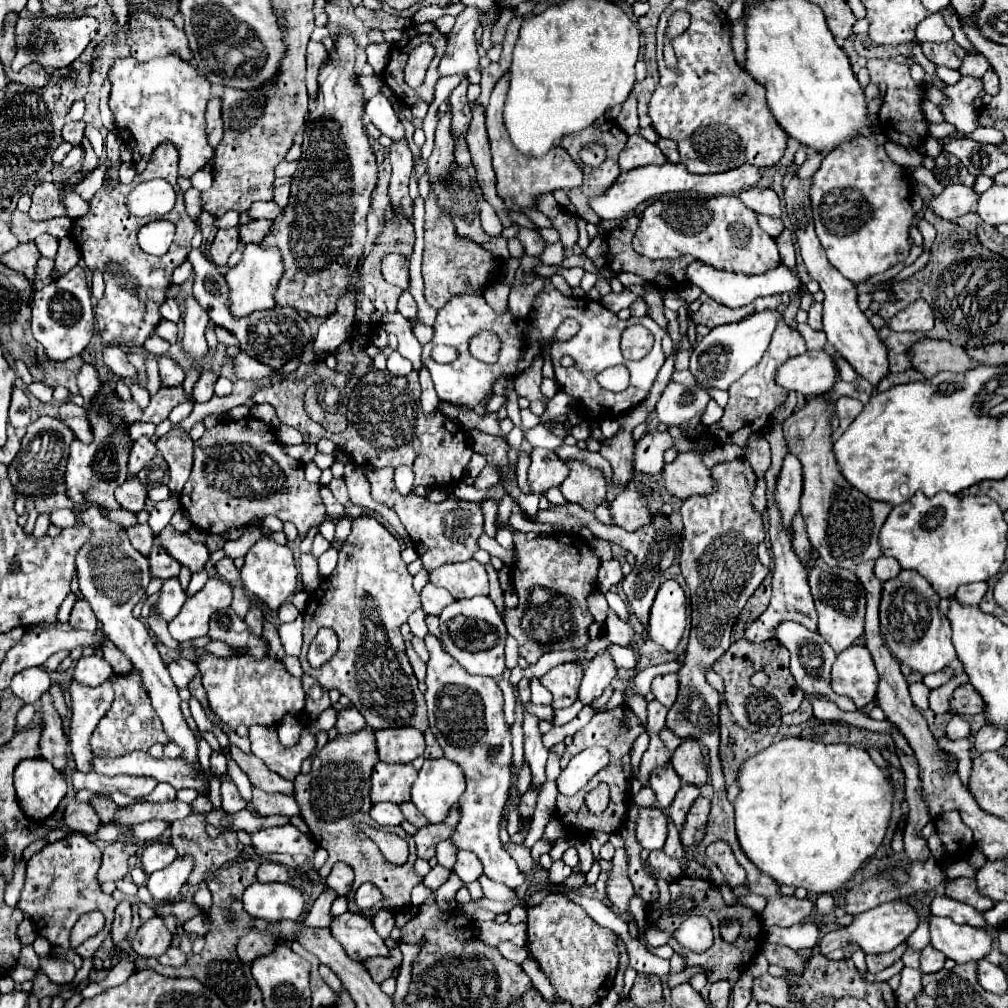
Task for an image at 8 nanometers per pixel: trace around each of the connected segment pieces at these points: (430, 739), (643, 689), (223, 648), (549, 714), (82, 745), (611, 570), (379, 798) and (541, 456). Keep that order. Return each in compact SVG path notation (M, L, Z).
M431 730L425 732L425 742L427 742L427 748L425 748L425 754L423 754L425 758L441 758L443 756L443 750L437 744L437 740L435 740L435 736L433 736Z
M673 660L673 662L665 662L665 664L659 664L659 666L649 666L645 670L641 670L635 678L633 678L633 694L639 694L639 696L645 696L649 692L649 684L651 680L657 676L657 674L665 674L665 672L677 672L675 668L683 666L683 662L679 660Z
M213 640L210 641L204 648L204 651L215 654L218 657L228 657L230 655L242 655L241 651L228 647L225 643Z
M527 704L525 708L529 708L539 720L547 720L547 722L553 722L553 708L551 706L535 706L535 704Z
M77 682L69 686L71 694L71 718L69 718L69 748L75 756L77 770L89 772L89 760L93 758L89 750L89 738L113 702L113 688L109 682L103 682L97 688L85 688Z
M611 558L607 562L601 562L601 568L599 568L599 590L605 594L609 590L609 586L613 584L619 584L623 580L623 574L621 574L621 564Z
M377 762L371 774L369 798L377 802L407 802L411 800L411 786L417 778L417 770L411 764L383 764Z
M535 448L531 452L531 466L529 466L529 488L533 494L545 492L551 486L559 486L567 478L567 464L557 458L553 450Z

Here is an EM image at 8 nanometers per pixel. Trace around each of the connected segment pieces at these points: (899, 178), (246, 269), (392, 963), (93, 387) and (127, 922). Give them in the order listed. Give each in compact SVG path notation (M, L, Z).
M861 136L857 138L857 142L849 146L835 148L823 158L819 170L813 174L811 180L813 184L809 190L809 198L811 198L817 236L827 252L829 262L845 278L849 278L855 284L865 282L869 276L881 274L909 256L911 244L907 240L907 230L913 220L911 198L907 204L907 194L911 196L911 184L907 182L909 176L903 166L889 160L883 146L875 138Z
M247 244L243 250L243 258L237 266L229 268L225 274L225 282L229 286L229 312L233 318L245 318L257 310L269 310L275 306L273 290L283 274L281 254L275 248L261 248L259 244Z
M391 948L390 956L387 958L370 958L366 960L363 965L371 975L371 978L381 984L389 978L394 969L402 962L402 953L399 948Z
M83 362L83 366L79 368L79 374L77 374L77 386L79 386L79 394L87 402L91 402L97 394L101 394L101 378L93 364Z
M127 900L119 902L115 908L115 918L111 924L111 938L115 944L121 944L123 940L127 940L131 930L131 906Z

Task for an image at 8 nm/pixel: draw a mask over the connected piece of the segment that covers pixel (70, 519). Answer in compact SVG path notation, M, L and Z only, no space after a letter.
M63 508L63 510L55 510L53 514L51 514L51 522L55 524L55 526L59 526L59 528L69 528L69 526L73 526L75 524L75 514L69 510L69 508Z

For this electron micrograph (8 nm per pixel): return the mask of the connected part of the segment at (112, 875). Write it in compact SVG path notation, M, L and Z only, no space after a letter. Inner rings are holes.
M113 842L113 844L105 846L103 862L101 862L101 868L97 872L97 880L99 882L121 880L129 872L127 858L133 856L135 852L137 852L135 842Z

